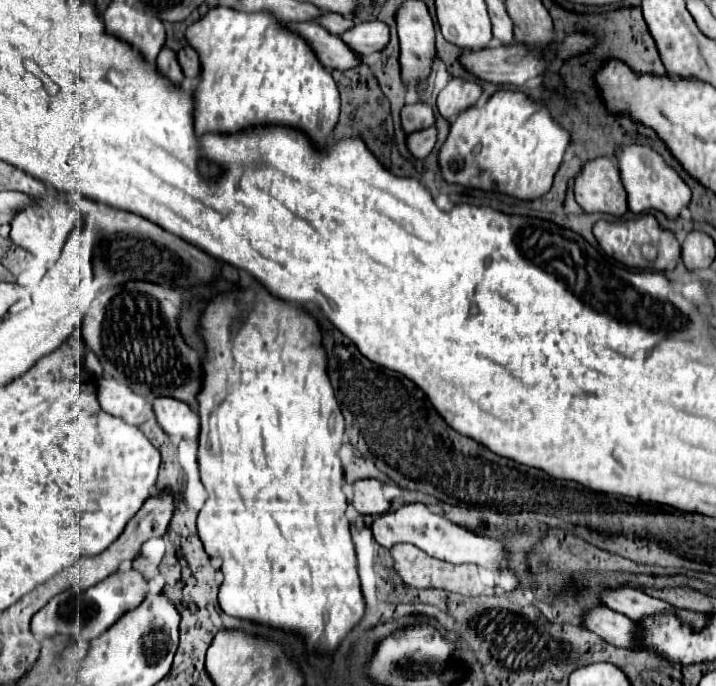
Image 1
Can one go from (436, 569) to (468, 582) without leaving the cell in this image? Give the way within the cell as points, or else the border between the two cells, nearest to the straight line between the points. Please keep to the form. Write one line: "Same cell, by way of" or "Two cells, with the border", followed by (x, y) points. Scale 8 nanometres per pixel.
Same cell, by way of (448, 583)

